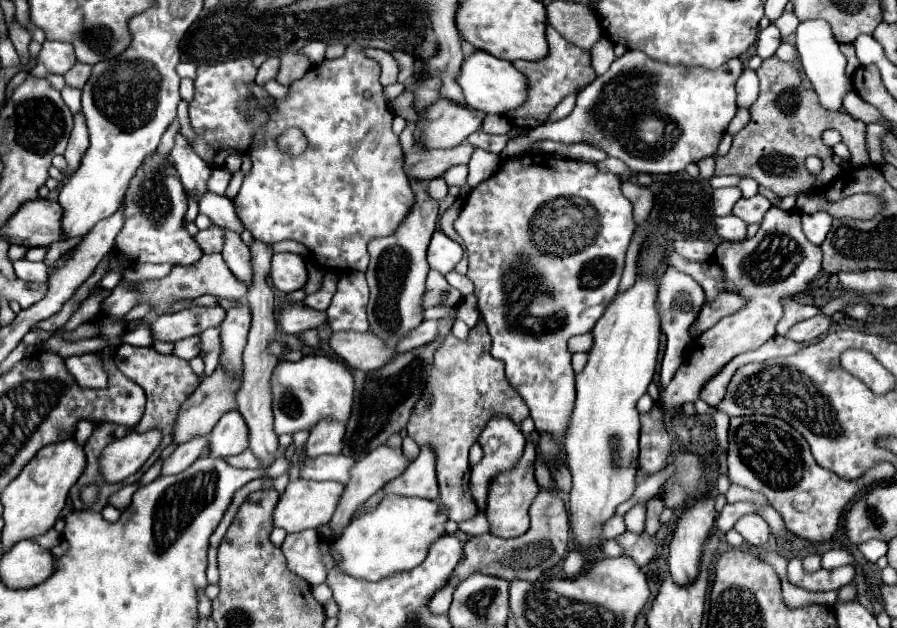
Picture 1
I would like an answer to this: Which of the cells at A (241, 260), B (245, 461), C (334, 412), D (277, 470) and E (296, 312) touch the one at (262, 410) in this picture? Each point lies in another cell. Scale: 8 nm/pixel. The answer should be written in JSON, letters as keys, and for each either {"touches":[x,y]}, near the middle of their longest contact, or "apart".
{"A":{"touches":[251,266]},"B":{"touches":[255,457]},"C":{"touches":[272,399]},"D":{"touches":[271,465]},"E":{"touches":[277,322]}}

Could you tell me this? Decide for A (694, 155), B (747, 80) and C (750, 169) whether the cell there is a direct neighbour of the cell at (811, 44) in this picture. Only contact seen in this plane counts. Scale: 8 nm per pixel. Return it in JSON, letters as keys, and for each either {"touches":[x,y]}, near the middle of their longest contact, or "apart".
{"A":"apart","B":"apart","C":{"touches":[821,104]}}

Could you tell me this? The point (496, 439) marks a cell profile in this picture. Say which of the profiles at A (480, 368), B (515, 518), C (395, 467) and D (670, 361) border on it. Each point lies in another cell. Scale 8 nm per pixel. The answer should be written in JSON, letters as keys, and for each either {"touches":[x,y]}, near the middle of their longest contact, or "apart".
{"A":{"touches":[494,415]},"B":{"touches":[501,472]},"C":"apart","D":"apart"}

